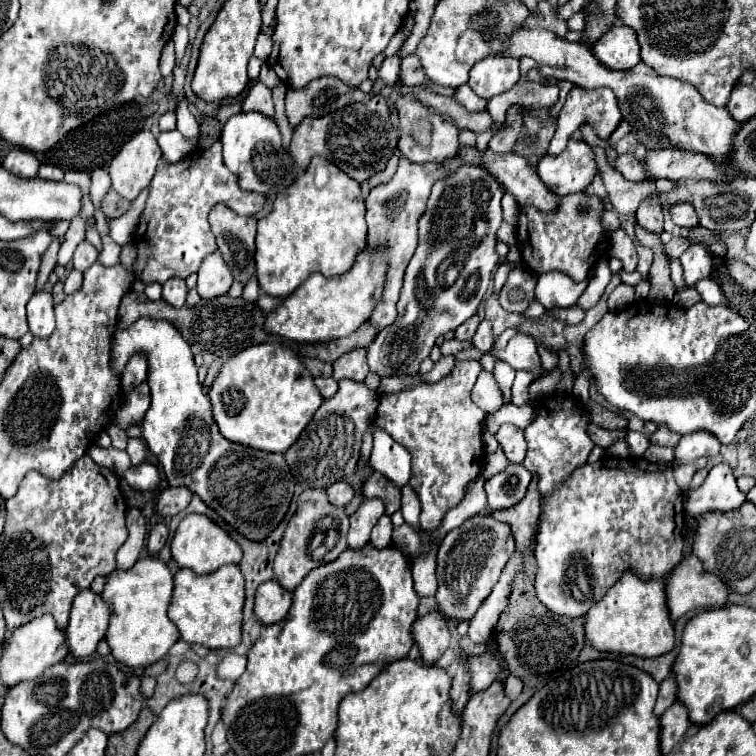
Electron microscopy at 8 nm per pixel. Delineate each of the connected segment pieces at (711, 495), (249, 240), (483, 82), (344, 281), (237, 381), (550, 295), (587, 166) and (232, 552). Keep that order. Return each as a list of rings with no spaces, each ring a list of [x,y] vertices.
[[[726,463],[716,465],[708,479],[686,495],[684,507],[688,515],[698,517],[708,511],[734,511],[746,501],[746,495],[738,489],[736,477]]]
[[[216,205],[210,211],[210,225],[218,241],[218,251],[230,267],[234,281],[246,285],[256,273],[254,251],[257,220],[236,215],[226,205]]]
[[[492,55],[488,59],[478,61],[472,67],[468,85],[476,95],[490,99],[498,93],[508,91],[518,79],[520,79],[520,61],[518,59]]]
[[[368,247],[358,255],[354,267],[338,277],[312,275],[292,295],[284,297],[280,305],[268,313],[264,329],[280,335],[288,343],[324,343],[352,335],[366,323],[382,295],[386,275],[386,251],[370,253]]]
[[[284,343],[254,345],[230,357],[212,383],[208,397],[222,437],[270,453],[284,453],[324,401],[310,371]]]
[[[558,271],[538,275],[536,301],[540,301],[548,311],[572,307],[588,283],[588,279],[584,283],[576,283]]]
[[[572,139],[562,155],[542,157],[536,169],[542,183],[556,195],[586,191],[594,179],[594,173],[598,171],[592,149],[586,143]]]
[[[192,513],[186,519],[182,519],[182,523],[178,525],[178,529],[172,537],[172,543],[170,543],[170,553],[172,553],[172,559],[176,561],[178,567],[188,567],[194,573],[204,575],[204,573],[216,571],[222,565],[238,563],[240,555],[242,555],[242,549],[222,527],[212,523],[206,515]]]

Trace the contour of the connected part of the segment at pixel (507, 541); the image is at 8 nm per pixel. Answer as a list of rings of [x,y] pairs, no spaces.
[[[474,515],[464,521],[458,529],[446,533],[438,547],[436,557],[436,603],[444,619],[470,621],[480,603],[490,595],[492,587],[498,583],[498,577],[514,553],[514,537],[508,525],[496,521],[492,515]]]

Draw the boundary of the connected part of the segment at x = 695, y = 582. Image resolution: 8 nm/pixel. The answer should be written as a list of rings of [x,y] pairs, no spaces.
[[[694,555],[682,557],[682,561],[672,567],[672,571],[670,571],[668,579],[666,579],[664,591],[666,591],[666,603],[668,603],[668,611],[670,611],[672,621],[676,621],[678,617],[682,617],[684,613],[688,613],[692,609],[722,607],[726,603],[726,599],[728,599],[728,593],[730,593],[730,589],[714,573],[704,571],[700,559],[694,557]]]

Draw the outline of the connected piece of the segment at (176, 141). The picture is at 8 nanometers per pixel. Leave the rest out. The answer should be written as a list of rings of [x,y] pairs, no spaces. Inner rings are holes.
[[[168,131],[168,133],[158,135],[158,145],[160,145],[162,157],[166,161],[178,163],[198,147],[198,137],[196,139],[186,139],[180,131]]]

